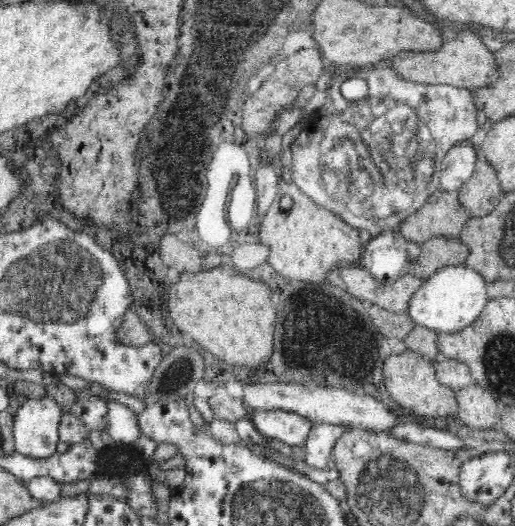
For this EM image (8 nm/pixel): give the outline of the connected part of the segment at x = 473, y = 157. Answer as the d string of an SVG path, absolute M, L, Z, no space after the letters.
M467 139L455 143L442 158L443 162L439 165L439 176L441 187L447 190L460 189L475 172L477 166L477 148L473 140Z

